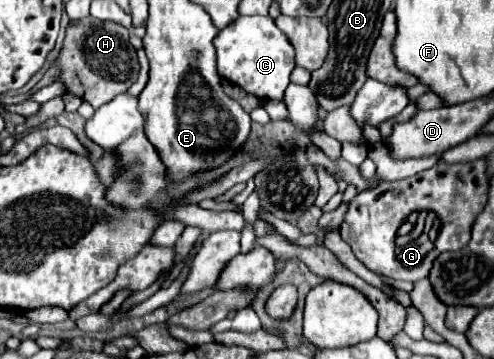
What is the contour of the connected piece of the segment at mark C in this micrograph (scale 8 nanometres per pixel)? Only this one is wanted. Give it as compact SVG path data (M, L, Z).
M238 16L230 26L220 30L214 38L214 48L222 78L262 100L282 102L282 94L290 84L290 72L296 66L294 48L270 16Z

